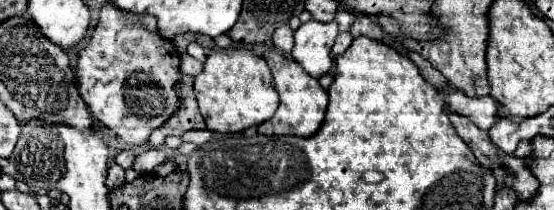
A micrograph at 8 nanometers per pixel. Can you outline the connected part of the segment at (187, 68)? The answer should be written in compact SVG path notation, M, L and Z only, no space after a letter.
M188 53L182 55L182 65L180 65L180 71L182 73L186 73L186 75L198 75L202 69L204 69L204 65L200 61L196 61Z

